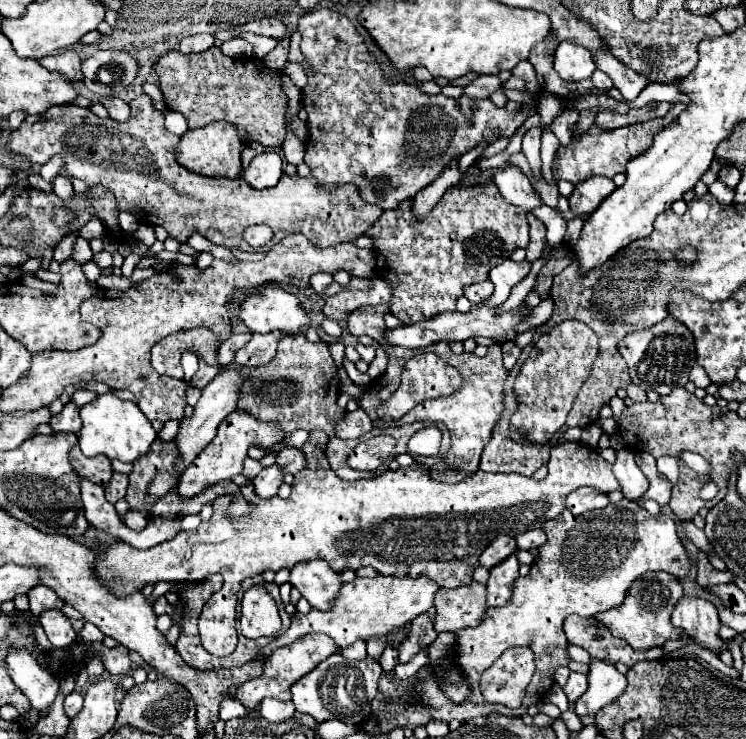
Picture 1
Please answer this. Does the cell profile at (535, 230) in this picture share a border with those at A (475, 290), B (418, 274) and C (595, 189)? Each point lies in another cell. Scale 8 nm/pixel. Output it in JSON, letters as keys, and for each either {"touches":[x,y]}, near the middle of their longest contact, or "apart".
{"A":"apart","B":{"touches":[528,230]},"C":"apart"}

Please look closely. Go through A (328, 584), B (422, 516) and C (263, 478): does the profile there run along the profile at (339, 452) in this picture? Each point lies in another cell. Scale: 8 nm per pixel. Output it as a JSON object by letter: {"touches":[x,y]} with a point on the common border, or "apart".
{"A":"apart","B":{"touches":[329,462]},"C":"apart"}

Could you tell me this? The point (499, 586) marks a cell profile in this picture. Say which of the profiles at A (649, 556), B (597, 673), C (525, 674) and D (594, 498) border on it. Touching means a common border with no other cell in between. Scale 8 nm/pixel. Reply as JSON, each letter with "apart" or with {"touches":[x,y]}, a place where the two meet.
{"A":{"touches":[509,598]},"B":"apart","C":"apart","D":"apart"}

